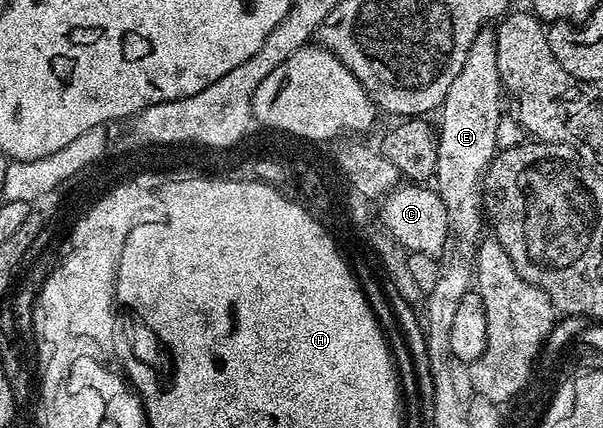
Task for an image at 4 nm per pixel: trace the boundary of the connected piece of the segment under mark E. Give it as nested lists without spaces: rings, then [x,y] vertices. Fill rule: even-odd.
[[[485,26],[480,29],[474,38],[467,53],[466,61],[462,64],[462,70],[457,79],[450,86],[440,107],[442,118],[438,124],[438,164],[436,165],[436,177],[434,179],[436,191],[447,208],[448,221],[453,231],[464,240],[474,239],[480,232],[480,224],[484,221],[483,214],[483,179],[489,164],[498,150],[497,130],[500,127],[500,119],[504,112],[500,106],[504,101],[504,89],[501,78],[498,76],[497,38],[493,27]]]

